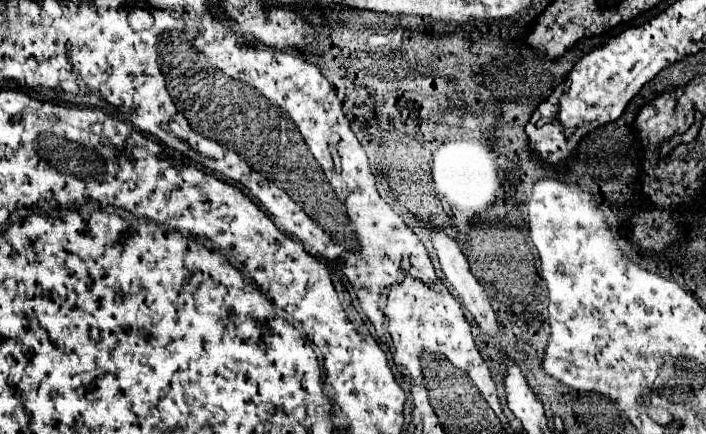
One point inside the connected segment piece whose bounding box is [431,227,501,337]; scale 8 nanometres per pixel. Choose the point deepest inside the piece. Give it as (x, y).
(471, 294)

